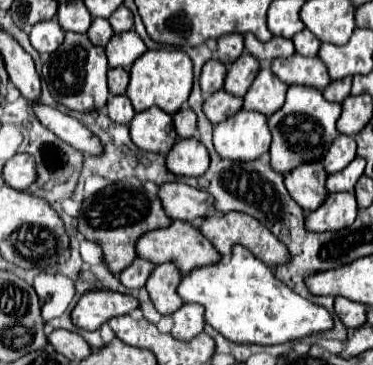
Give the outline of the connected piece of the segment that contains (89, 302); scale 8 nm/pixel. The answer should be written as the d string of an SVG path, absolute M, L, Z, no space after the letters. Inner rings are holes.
M93 289L81 295L75 309L71 311L71 319L73 319L73 325L85 331L97 331L111 317L127 315L135 307L139 307L139 303L131 295L105 291L105 289Z

